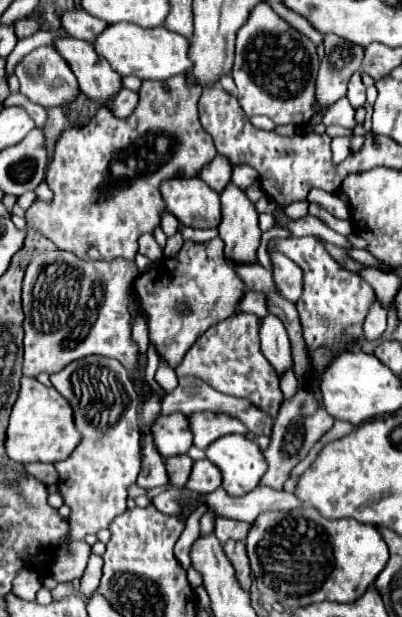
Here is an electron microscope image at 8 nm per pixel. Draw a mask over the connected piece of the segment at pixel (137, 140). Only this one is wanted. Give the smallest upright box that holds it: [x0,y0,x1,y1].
[26,74,218,260]

